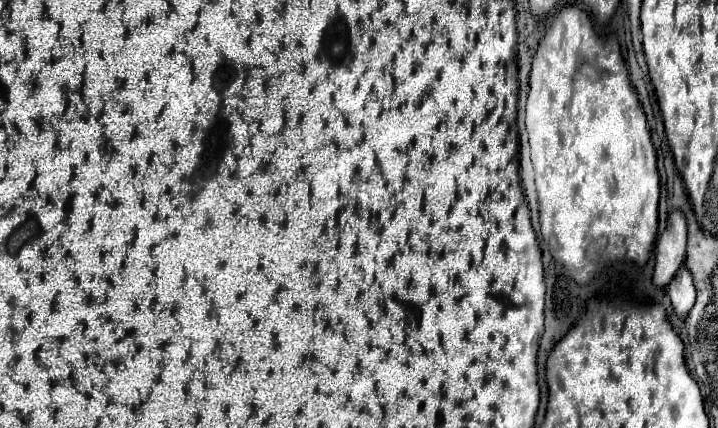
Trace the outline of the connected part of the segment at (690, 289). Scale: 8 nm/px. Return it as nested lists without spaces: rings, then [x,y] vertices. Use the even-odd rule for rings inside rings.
[[[685,265],[677,271],[673,281],[669,283],[667,293],[671,297],[673,311],[675,311],[677,317],[685,317],[693,309],[693,303],[695,303],[695,285],[693,285],[693,277],[685,269]]]

